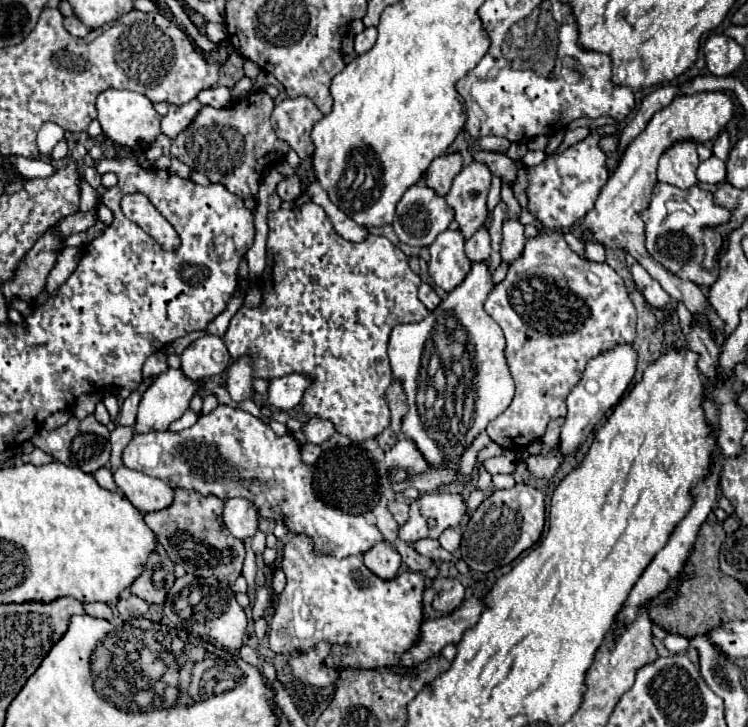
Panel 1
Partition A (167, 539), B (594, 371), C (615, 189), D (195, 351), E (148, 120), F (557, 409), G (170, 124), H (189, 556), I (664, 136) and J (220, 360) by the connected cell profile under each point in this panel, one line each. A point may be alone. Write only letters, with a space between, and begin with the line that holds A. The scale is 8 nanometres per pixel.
A H
B
C I
D J
E
F
G

